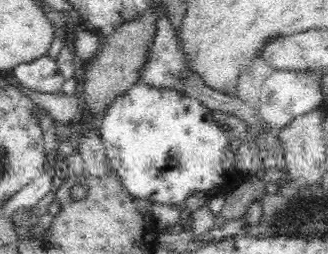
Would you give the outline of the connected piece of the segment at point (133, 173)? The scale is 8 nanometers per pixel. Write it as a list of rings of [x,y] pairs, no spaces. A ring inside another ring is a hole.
[[[135,83],[134,86],[130,86],[126,92],[122,92],[120,96],[116,96],[116,98],[108,104],[108,108],[104,114],[102,114],[100,122],[105,151],[107,158],[109,158],[109,162],[111,162],[111,168],[118,176],[120,176],[124,187],[133,198],[148,198],[153,200],[154,203],[178,206],[189,196],[198,194],[198,192],[207,194],[210,190],[214,188],[222,188],[222,186],[230,191],[233,189],[232,186],[235,182],[240,183],[244,180],[244,176],[241,173],[238,173],[237,168],[235,168],[232,162],[234,152],[230,151],[230,147],[228,147],[229,140],[228,137],[226,137],[226,133],[224,133],[222,128],[210,119],[210,113],[208,113],[208,110],[209,108],[204,106],[200,101],[194,100],[193,98],[186,96],[184,93],[172,89],[156,88],[154,86],[138,83]]]

